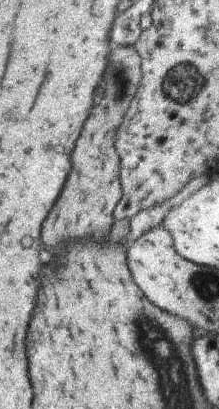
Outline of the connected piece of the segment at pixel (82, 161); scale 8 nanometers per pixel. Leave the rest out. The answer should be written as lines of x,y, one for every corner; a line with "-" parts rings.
118,45
110,51
108,67
104,71
104,93
102,101
98,101
90,117
82,127
82,135
76,141
72,151
72,171
66,179
62,195
58,203
52,207
46,223
42,223
42,243
56,257
58,249
66,239
74,237
94,237
100,241
108,235
114,208
122,197
120,175
120,158
115,148
116,134
124,119
125,112
130,109
130,102
134,99
141,86
141,55
130,45

